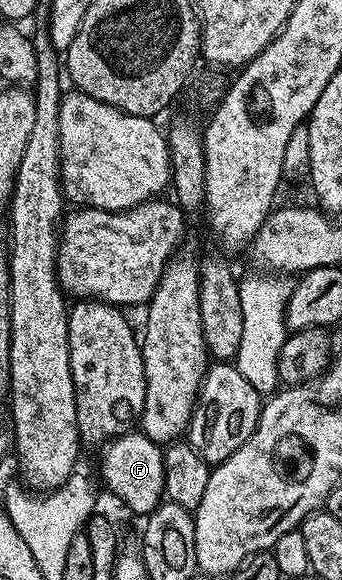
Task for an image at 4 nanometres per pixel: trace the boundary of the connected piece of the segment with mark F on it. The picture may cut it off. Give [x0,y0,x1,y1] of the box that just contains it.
[101,430,166,515]

